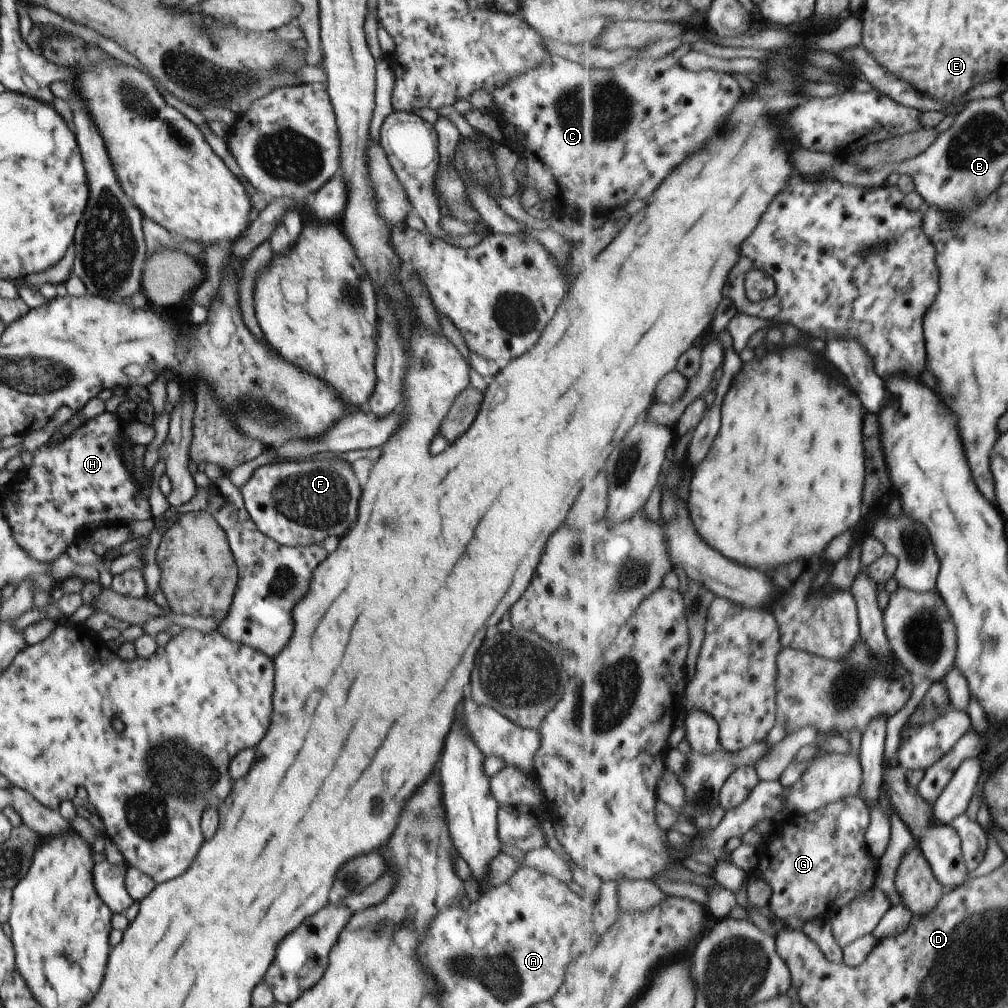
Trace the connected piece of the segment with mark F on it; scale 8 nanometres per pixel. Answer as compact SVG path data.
M341 460L262 465L238 490L259 532L276 543L294 547L319 545L327 536L341 538L355 520L359 498L359 484L351 468Z

